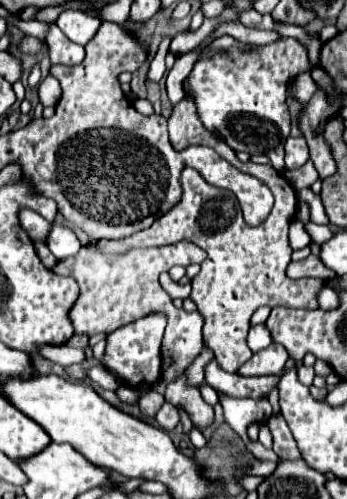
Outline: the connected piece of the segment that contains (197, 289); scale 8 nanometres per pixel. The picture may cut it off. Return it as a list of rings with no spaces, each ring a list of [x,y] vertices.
[[[190,93],[184,95],[184,99],[180,103],[174,105],[172,115],[168,117],[168,129],[170,129],[170,141],[176,149],[184,149],[188,145],[210,145],[220,157],[224,157],[230,165],[234,165],[238,171],[254,175],[256,179],[260,179],[264,185],[268,185],[268,189],[274,193],[274,207],[272,213],[268,215],[268,219],[264,223],[260,223],[258,227],[250,227],[244,223],[242,219],[242,211],[240,205],[236,203],[234,195],[228,195],[228,191],[216,189],[210,183],[206,183],[200,173],[196,169],[184,169],[180,175],[180,183],[182,183],[182,199],[176,207],[172,207],[168,213],[164,213],[160,219],[156,219],[152,223],[152,227],[138,231],[136,235],[128,237],[128,239],[120,239],[120,241],[94,241],[94,247],[100,247],[100,251],[128,251],[130,247],[160,247],[160,245],[172,245],[174,241],[192,241],[194,245],[198,245],[200,249],[204,249],[208,253],[208,257],[202,261],[202,269],[200,273],[192,279],[192,290],[190,299],[196,303],[200,315],[204,317],[204,345],[208,349],[212,349],[214,359],[222,365],[224,371],[228,373],[238,373],[238,369],[252,357],[252,351],[246,345],[246,335],[250,329],[250,317],[252,313],[260,307],[260,305],[268,305],[268,307],[298,307],[298,309],[318,309],[318,293],[324,285],[324,281],[320,279],[290,279],[286,277],[286,267],[290,263],[290,255],[292,249],[288,245],[288,225],[296,215],[296,207],[298,207],[298,199],[296,199],[296,191],[294,187],[278,173],[276,177],[276,169],[272,165],[254,165],[254,163],[242,163],[236,153],[220,139],[212,139],[212,143],[206,143],[202,135],[210,135],[206,131],[206,127],[200,123],[198,113],[196,113],[196,105],[194,105],[194,97]]]

